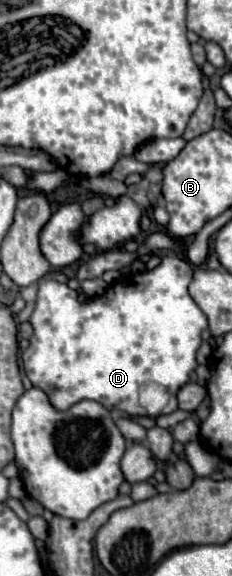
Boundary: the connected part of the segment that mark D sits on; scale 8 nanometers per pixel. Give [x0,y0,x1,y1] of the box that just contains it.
[22,256,204,414]

